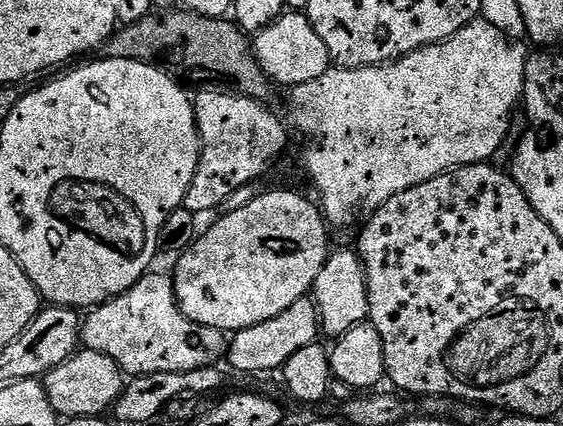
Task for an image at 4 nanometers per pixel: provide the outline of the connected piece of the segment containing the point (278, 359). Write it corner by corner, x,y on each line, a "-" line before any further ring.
309,296
296,299
288,311
280,311
272,319
264,319
264,323
256,323
256,327
244,327
237,330
229,338
225,360
238,373
270,373
281,371
284,363
301,351
303,347
315,344
320,337
318,324
318,308

